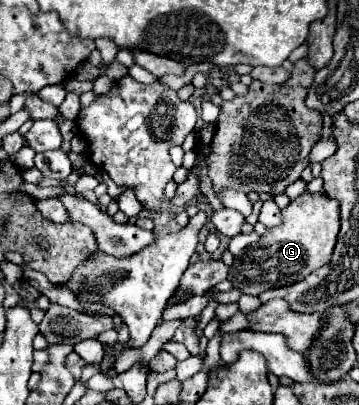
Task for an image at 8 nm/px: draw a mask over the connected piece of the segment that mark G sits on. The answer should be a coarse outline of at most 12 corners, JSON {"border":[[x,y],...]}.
{"border":[[303,192],[229,268],[257,296],[329,264],[337,200]]}

